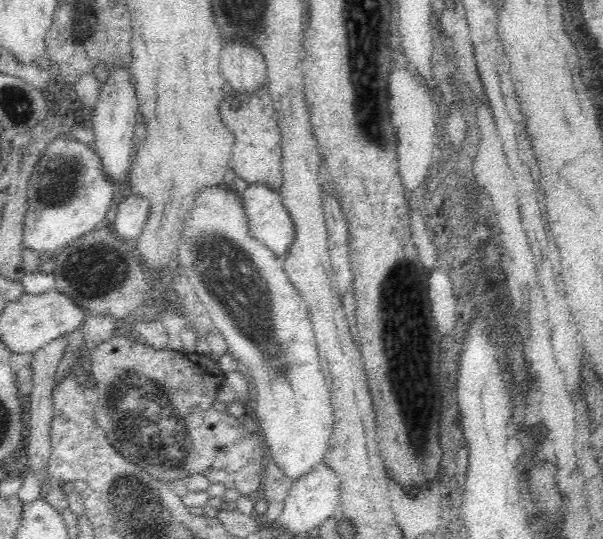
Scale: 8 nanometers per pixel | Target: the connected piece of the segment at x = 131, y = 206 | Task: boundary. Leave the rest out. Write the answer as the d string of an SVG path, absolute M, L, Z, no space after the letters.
M127 193L118 205L116 219L112 224L114 234L133 243L148 219L148 210L148 199Z

